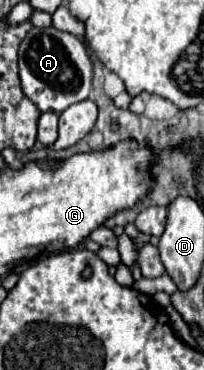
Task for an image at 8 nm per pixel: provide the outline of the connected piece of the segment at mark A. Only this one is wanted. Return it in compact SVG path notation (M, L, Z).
M31 27L19 45L19 79L23 93L39 107L39 111L61 113L65 107L87 99L91 91L93 65L81 39L55 27Z

